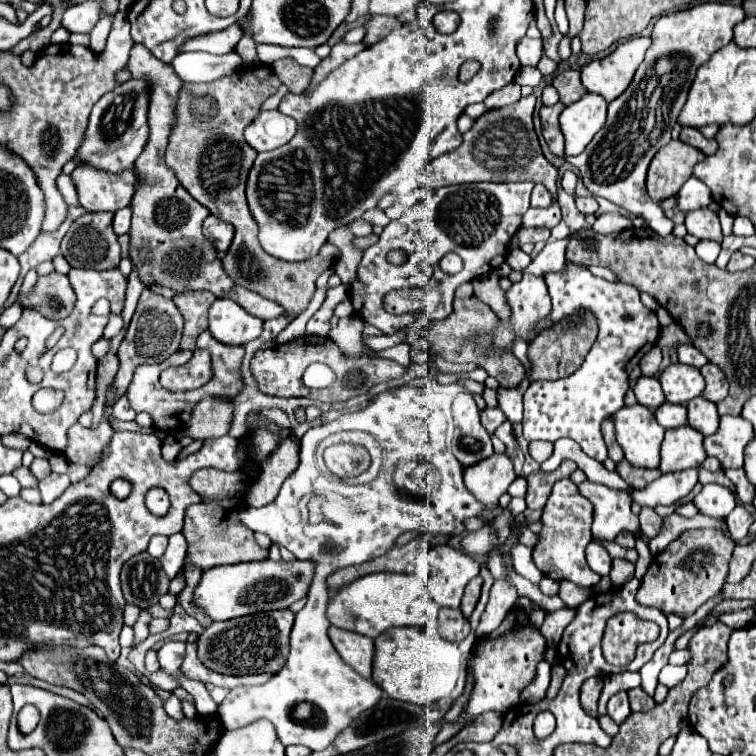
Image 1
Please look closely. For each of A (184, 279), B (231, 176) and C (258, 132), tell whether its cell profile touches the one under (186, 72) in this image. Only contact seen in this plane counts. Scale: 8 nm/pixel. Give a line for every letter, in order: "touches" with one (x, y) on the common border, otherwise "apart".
A: touches (177, 73)
B: touches (214, 80)
C: apart

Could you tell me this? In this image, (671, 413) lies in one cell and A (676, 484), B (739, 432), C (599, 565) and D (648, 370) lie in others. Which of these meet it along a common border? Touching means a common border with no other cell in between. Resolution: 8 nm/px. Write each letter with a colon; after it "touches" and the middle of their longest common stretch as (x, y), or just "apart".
A: apart
B: apart
C: apart
D: apart

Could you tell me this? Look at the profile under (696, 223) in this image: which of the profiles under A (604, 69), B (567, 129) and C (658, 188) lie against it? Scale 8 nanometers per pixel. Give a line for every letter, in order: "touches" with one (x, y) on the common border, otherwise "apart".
A: apart
B: apart
C: apart

